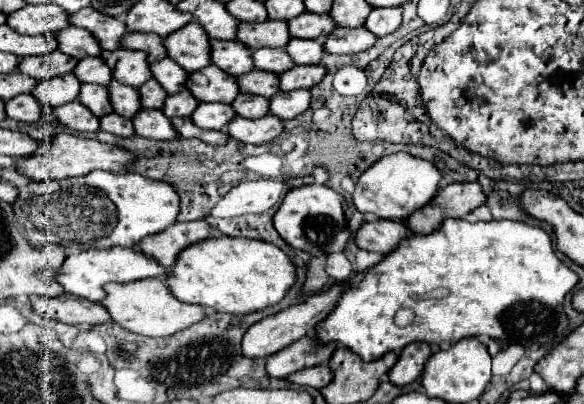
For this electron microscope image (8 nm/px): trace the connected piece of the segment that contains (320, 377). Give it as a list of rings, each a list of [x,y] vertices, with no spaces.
[[[326,364],[320,366],[312,366],[306,370],[298,370],[294,374],[288,376],[288,382],[298,384],[298,386],[310,386],[310,388],[324,388],[328,382],[332,380],[332,372]]]

